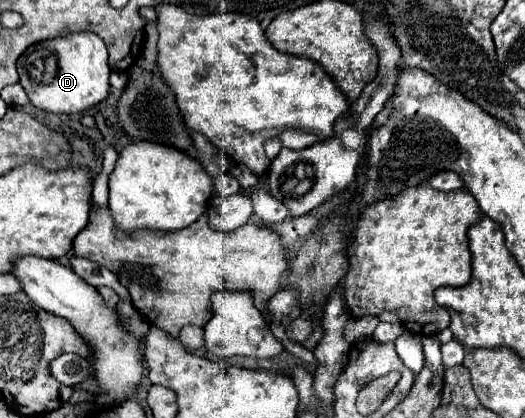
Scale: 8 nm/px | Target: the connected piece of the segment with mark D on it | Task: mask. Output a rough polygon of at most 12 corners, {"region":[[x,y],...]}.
{"region":[[93,32],[29,46],[17,72],[31,104],[75,114],[109,92]]}

